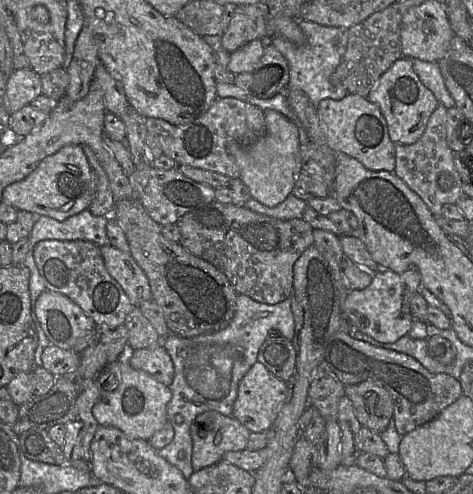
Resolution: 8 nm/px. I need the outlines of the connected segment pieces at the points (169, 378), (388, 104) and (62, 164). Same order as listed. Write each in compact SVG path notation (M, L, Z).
M161 343L135 350L128 362L135 370L146 372L166 386L169 386L173 381L174 364Z
M401 57L380 77L367 100L377 105L387 123L394 144L410 145L423 135L431 114L440 104L413 69L413 60Z
M67 145L45 157L27 177L6 186L2 191L2 202L19 211L63 221L88 209L94 190L94 173L82 146Z

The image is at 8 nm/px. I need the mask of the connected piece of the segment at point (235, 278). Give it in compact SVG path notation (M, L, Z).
M217 200L186 213L176 224L184 248L222 271L238 294L270 305L290 298L294 264L314 244L313 228L303 218L280 220Z

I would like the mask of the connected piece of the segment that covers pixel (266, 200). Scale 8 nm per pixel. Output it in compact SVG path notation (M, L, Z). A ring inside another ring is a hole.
M264 110L265 132L254 143L243 146L235 140L227 143L227 151L240 170L240 179L247 186L252 198L267 206L276 206L292 194L300 173L300 140L298 127L283 114Z

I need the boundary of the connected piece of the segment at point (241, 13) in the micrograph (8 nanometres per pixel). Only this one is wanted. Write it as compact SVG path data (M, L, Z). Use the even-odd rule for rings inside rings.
M264 2L237 6L227 28L221 35L221 45L232 53L253 39L264 39L268 8Z

